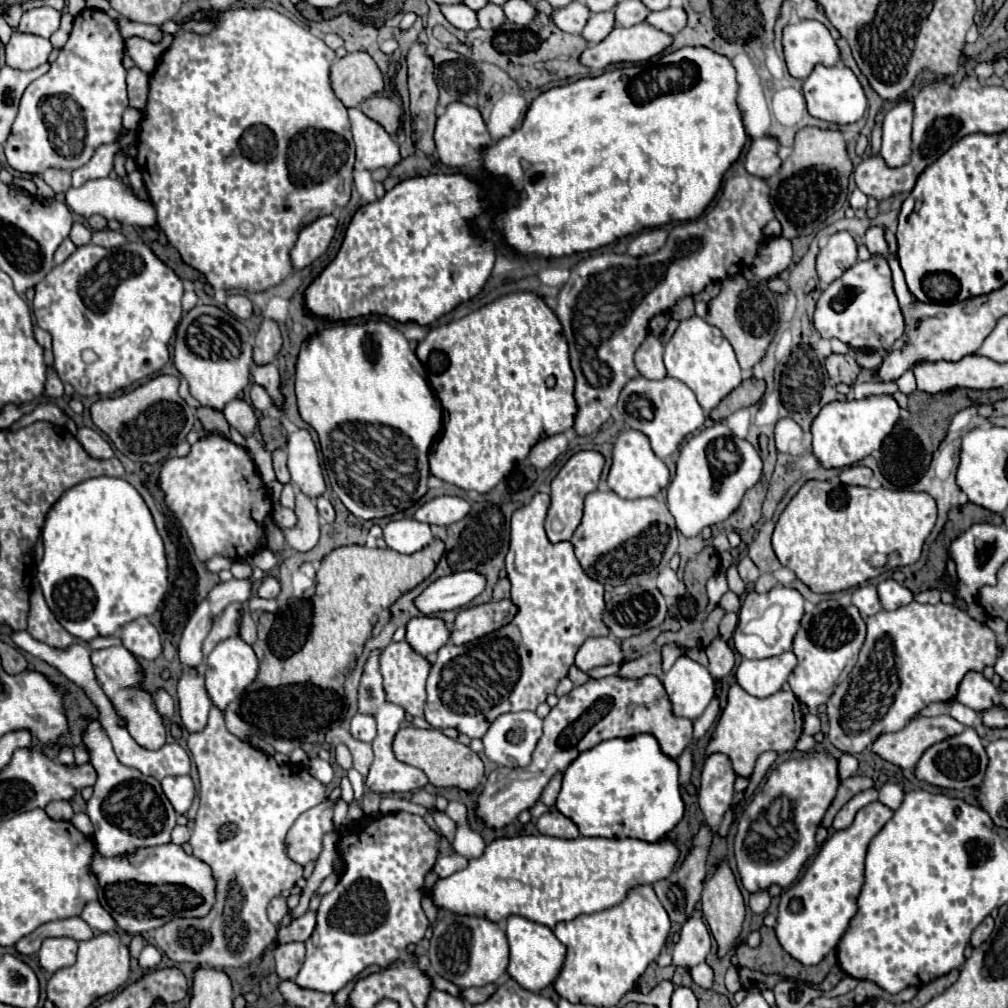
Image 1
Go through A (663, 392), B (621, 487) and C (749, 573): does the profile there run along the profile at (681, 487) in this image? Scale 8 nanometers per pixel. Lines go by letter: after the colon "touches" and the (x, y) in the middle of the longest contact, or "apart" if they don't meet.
A: touches (687, 438)
B: touches (666, 487)
C: apart

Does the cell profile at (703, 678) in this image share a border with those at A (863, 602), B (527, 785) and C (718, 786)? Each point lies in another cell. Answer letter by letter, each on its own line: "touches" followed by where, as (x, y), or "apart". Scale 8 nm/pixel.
A: apart
B: touches (670, 705)
C: apart

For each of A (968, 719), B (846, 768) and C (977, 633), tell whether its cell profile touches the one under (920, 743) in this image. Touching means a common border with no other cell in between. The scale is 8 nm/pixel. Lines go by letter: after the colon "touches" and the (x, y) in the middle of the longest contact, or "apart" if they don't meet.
A: touches (956, 720)
B: apart
C: touches (896, 731)

